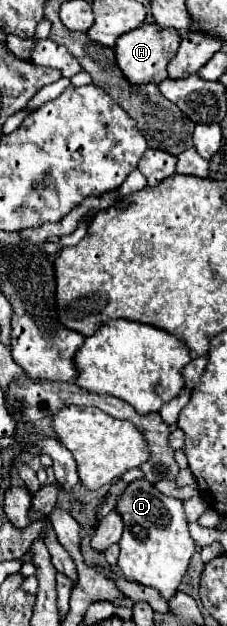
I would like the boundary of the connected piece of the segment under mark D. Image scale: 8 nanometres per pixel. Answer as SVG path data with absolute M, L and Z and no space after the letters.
M134 479L120 495L116 513L124 521L124 535L120 539L118 567L124 577L146 587L154 587L162 597L170 599L194 555L194 541L188 535L184 505L180 499L162 495L150 481Z

